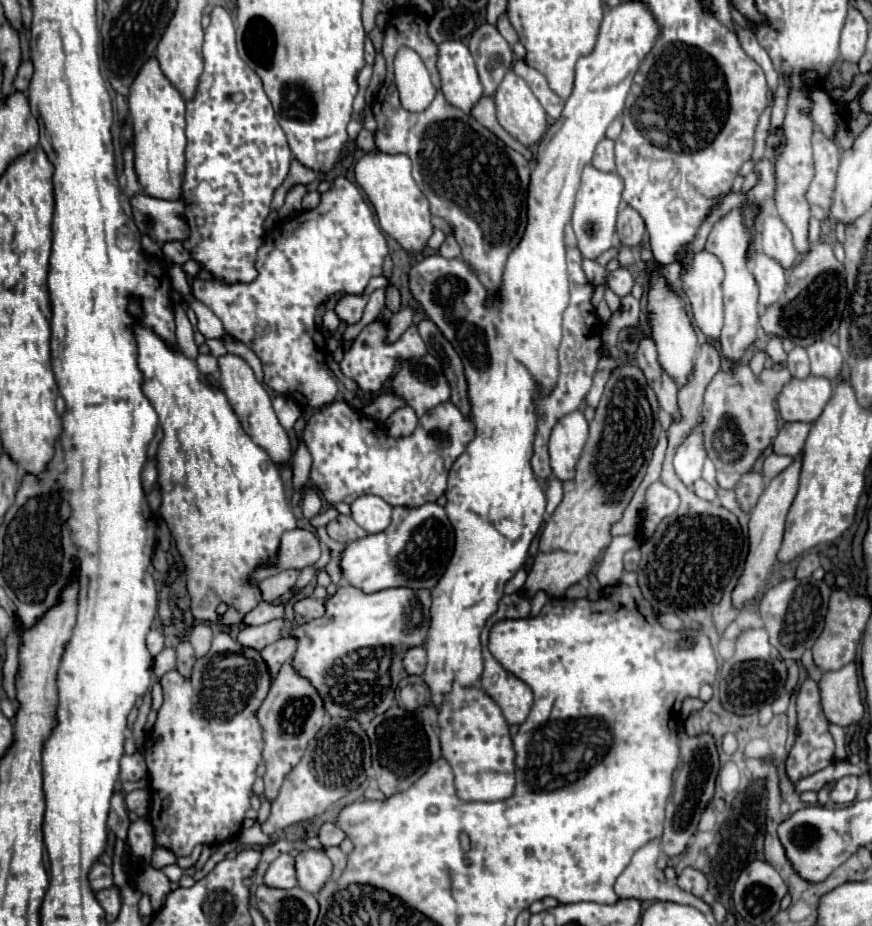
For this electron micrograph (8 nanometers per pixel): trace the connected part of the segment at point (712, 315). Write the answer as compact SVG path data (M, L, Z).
M700 251L694 255L692 265L684 273L684 293L690 301L696 327L716 343L722 331L722 283L724 269L720 261Z

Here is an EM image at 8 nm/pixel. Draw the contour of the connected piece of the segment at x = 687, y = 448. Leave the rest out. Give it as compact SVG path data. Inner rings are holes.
M698 429L686 437L686 441L678 447L674 457L674 469L678 477L690 487L702 475L702 465L706 461L706 449L702 443L702 435Z

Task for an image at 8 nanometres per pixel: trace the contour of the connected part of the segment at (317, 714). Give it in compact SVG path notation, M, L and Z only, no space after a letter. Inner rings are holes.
M290 661L282 665L280 673L274 677L272 687L262 703L262 707L258 709L258 723L262 727L262 737L264 737L264 765L266 765L266 773L264 773L264 797L266 801L262 801L262 807L258 811L258 821L264 823L268 819L270 813L270 803L278 797L280 785L284 781L284 777L296 767L296 763L300 761L300 757L304 755L304 749L308 747L308 743L312 741L312 737L316 737L316 733L320 731L326 711L322 705L322 699L318 697L316 689L308 683L308 679L300 677Z

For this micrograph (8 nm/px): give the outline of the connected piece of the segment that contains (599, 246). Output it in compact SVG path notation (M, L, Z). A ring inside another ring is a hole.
M586 165L582 171L582 183L576 193L576 203L572 211L572 227L578 239L578 249L584 259L596 259L600 253L612 247L614 237L614 225L616 225L616 213L620 205L620 193L622 193L622 179L616 173L604 173L594 169L592 165Z

